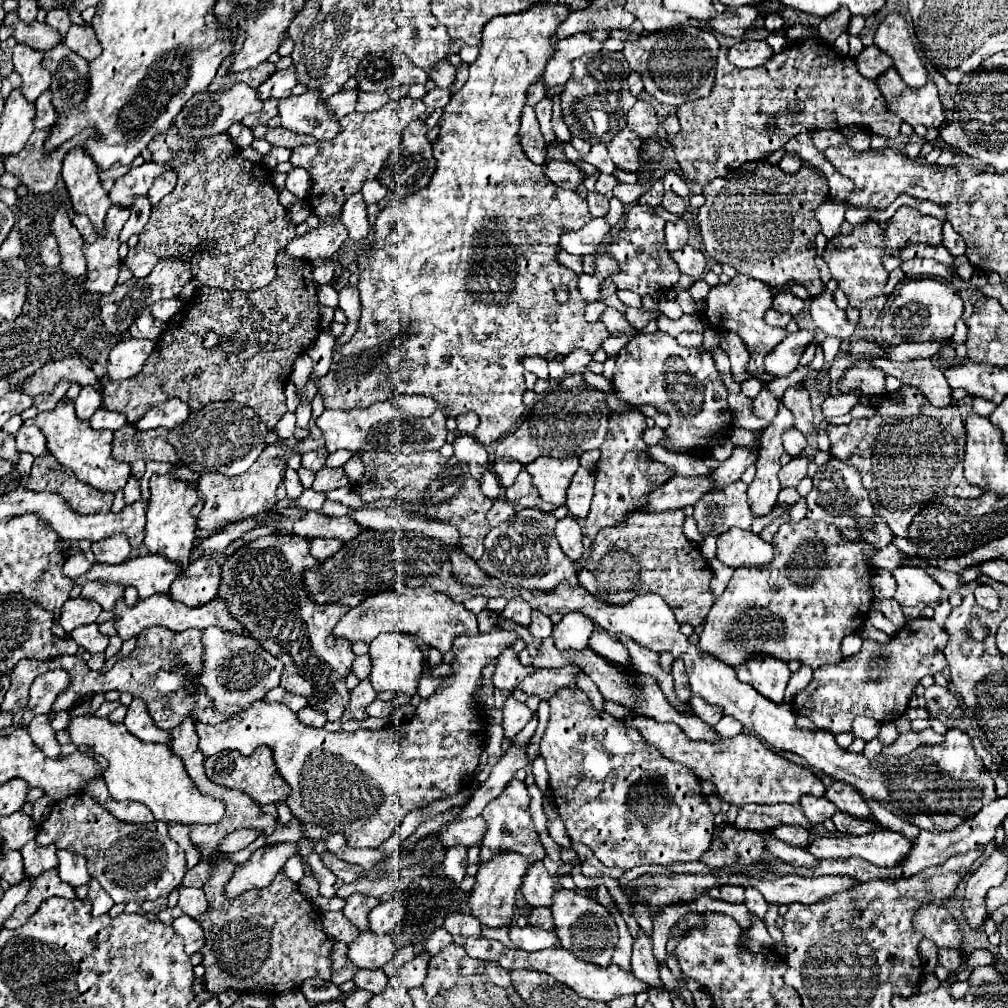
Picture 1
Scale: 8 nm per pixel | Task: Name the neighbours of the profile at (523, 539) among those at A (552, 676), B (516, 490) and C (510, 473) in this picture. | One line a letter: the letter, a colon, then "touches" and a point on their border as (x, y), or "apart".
A: apart
B: touches (530, 507)
C: apart

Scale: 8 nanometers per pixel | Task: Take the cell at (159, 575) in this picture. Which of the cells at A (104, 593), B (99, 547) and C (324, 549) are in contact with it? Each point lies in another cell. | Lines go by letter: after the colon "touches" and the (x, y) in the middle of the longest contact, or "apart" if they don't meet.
A: touches (106, 581)
B: touches (113, 564)
C: apart

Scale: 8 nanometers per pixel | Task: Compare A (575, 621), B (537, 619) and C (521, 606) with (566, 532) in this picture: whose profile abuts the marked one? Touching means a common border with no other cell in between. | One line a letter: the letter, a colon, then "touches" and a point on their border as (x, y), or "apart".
A: apart
B: apart
C: apart

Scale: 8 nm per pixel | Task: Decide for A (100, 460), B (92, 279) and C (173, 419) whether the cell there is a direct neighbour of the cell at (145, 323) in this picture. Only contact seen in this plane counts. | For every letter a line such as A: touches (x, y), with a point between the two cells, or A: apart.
A: apart
B: apart
C: apart

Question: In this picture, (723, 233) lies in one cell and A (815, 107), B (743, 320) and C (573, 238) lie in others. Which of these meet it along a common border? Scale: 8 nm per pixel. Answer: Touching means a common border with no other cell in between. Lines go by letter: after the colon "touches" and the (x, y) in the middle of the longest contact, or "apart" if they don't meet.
A: touches (733, 171)
B: touches (755, 278)
C: apart

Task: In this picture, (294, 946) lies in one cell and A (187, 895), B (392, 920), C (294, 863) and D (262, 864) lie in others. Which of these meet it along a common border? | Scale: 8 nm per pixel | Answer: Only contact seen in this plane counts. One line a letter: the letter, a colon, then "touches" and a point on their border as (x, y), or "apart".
A: touches (208, 903)
B: apart
C: touches (288, 877)
D: touches (248, 890)

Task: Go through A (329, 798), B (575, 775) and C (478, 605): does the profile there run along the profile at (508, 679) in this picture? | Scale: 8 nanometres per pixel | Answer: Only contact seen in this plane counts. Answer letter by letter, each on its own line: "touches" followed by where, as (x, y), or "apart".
A: touches (501, 651)
B: apart
C: apart

